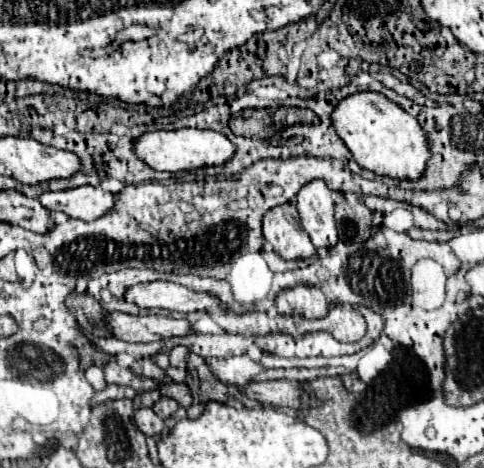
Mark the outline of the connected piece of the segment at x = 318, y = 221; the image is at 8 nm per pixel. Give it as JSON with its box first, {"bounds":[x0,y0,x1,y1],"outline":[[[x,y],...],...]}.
{"bounds":[297,179,337,247],"outline":[[[313,179],[297,193],[297,209],[303,229],[315,247],[333,247],[337,243],[337,225],[333,219],[331,189],[321,179]]]}

